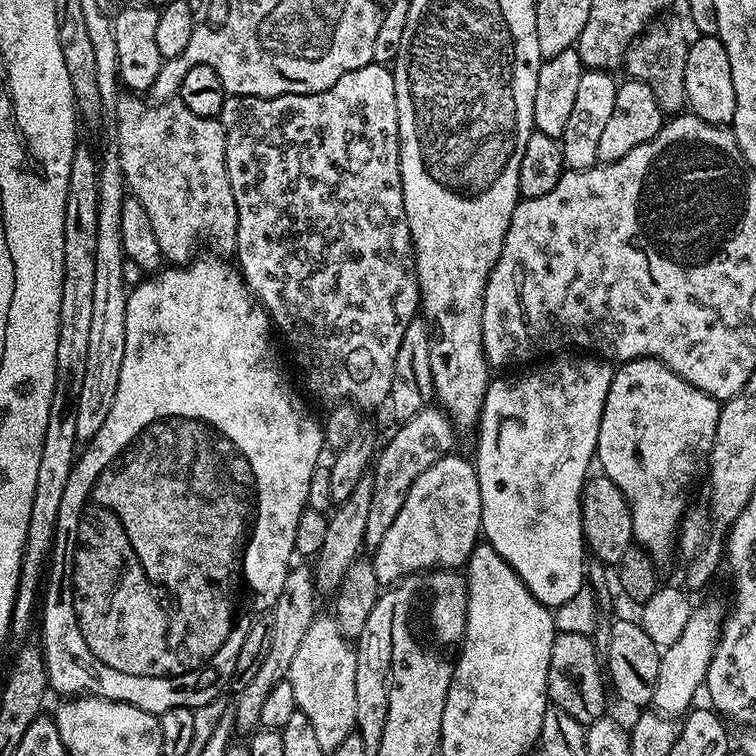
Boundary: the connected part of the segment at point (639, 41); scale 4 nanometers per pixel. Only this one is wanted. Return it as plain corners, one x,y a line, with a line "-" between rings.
664,14
653,20
628,45
628,52
624,55
623,63
623,67
628,68
627,75
631,79
646,82
646,86
654,90
654,98
658,98
658,106
668,118
683,113
688,102
686,98
686,54
690,43
689,29
683,19
680,21
678,17
672,15

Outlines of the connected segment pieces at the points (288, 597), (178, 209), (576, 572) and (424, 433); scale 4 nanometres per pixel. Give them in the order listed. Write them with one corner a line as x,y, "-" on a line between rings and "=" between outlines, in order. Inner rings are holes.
293,567
289,571
282,586
282,594
276,600
276,605
270,609
270,650
266,653
266,659
262,661
258,674
254,674
252,681
234,696
234,728
237,733
251,733
259,725
264,699
270,694
270,690
274,690
274,686
278,686
278,682
288,678
290,662
294,662
294,654
302,642
302,637
305,636
306,630
310,630
313,620
317,619
318,580
313,569
308,568
=
124,94
116,101
116,107
114,109
114,115
116,115
116,141
114,141
114,147
120,154
127,191
131,193
131,195
136,196
138,202
142,202
142,210
146,210
146,214
150,218
150,226
158,238
158,246
165,261
172,266
187,265
189,261
197,255
195,252
199,250
200,243
202,243
203,240
205,240
210,247
217,248
217,253
235,253
236,235
238,234
238,210
234,202
234,190
230,190
230,178
226,170
226,134
224,133
223,126
220,125
219,119
210,116
199,116
198,114
194,114
194,110
186,110
186,106
179,98
152,102
149,103
149,108
140,100
143,99
141,99
139,95
=
565,354
557,355
555,358
548,358
545,364
537,363
535,366
537,368
529,367
527,370
520,370
517,376
508,376
512,374
504,374
501,380
493,379
488,385
486,394
484,395
484,405
480,411
480,419
478,421
478,429
480,428
480,437
476,440
476,456
474,455
474,463
476,466
476,473
478,474
478,490
482,494
482,518
480,519
480,527
482,529
483,539
488,545
496,551
496,553
504,559
509,566
518,574
518,578
522,578
524,585
530,590
530,594
534,594
534,598
538,598
538,602
542,602
547,608
557,609
564,602
570,600
574,597
574,594
578,594
580,588
585,587
585,567
586,567
586,545
584,543
584,531
582,530
582,514
580,513
580,495
584,489
584,481
588,479
590,475
590,469
588,467
593,467
594,457
596,454
596,443
598,442
598,430
600,429
600,423
602,422
602,410
606,406
606,394
610,394
610,382
612,381
612,373
614,371
613,365
609,361
601,358
596,354
576,354
580,356
564,356
=
436,406
423,408
421,412
414,414
414,418
403,421
397,428
400,429
385,442
384,449
381,452
379,449
370,468
370,475
374,482
374,494
371,496
370,515
366,521
364,538
364,548
368,550
374,550
380,545
386,530
390,530
390,525
394,523
394,518
398,518
398,510
402,510
402,502
406,502
406,494
410,494
410,486
414,486
414,478
418,478
422,470
430,470
430,466
434,466
434,462
438,462
443,456
449,455
455,449
452,447
455,446
456,435
458,435
448,413

